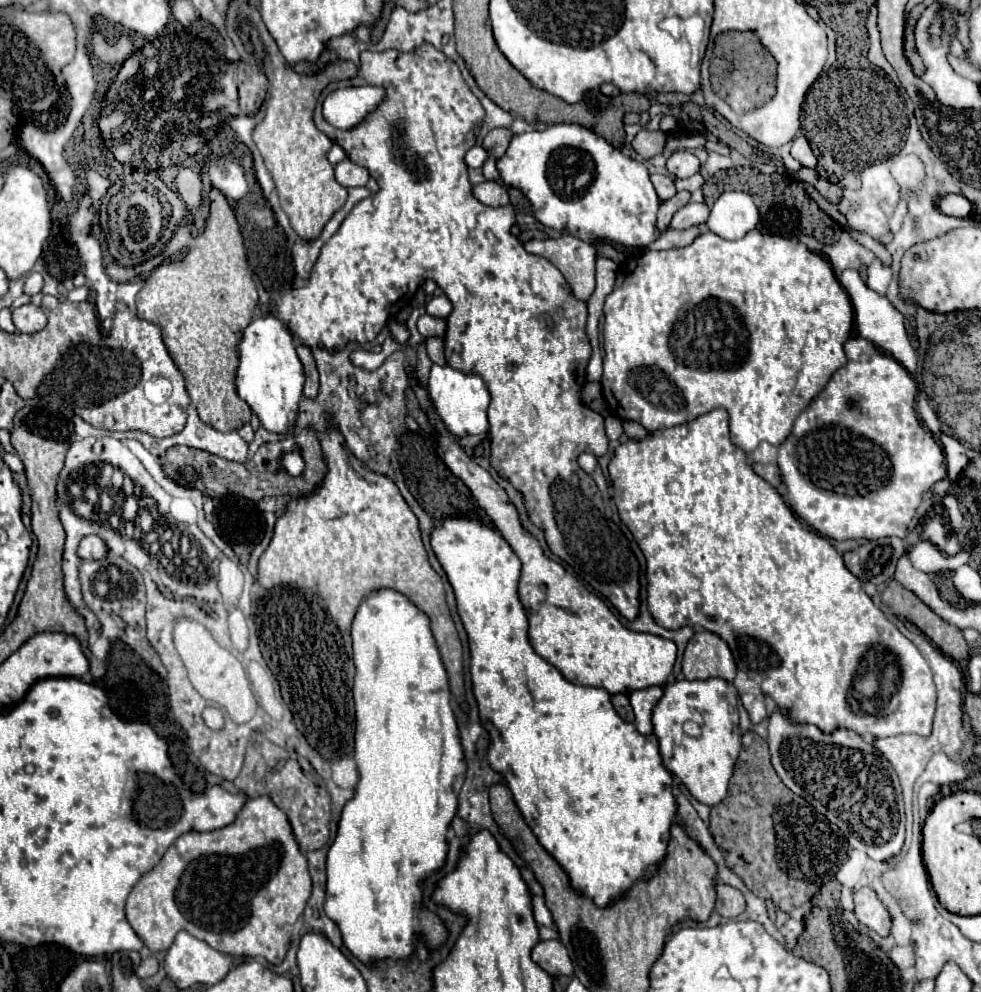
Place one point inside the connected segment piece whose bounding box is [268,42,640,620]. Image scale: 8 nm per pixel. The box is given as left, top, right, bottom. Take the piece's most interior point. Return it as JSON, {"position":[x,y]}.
{"position":[514,321]}

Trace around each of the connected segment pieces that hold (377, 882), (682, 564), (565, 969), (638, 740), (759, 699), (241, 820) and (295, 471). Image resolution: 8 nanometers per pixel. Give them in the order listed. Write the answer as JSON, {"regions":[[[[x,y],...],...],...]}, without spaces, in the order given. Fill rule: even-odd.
{"regions":[[[[380,588],[370,592],[362,604],[356,610],[354,622],[352,622],[352,646],[354,646],[354,666],[356,666],[356,676],[354,676],[354,686],[352,686],[352,694],[354,694],[354,702],[356,702],[356,732],[354,732],[354,758],[358,764],[358,774],[360,780],[356,784],[354,790],[354,798],[350,802],[346,802],[340,822],[338,822],[338,834],[334,838],[334,844],[328,850],[328,862],[326,862],[326,870],[328,870],[328,882],[326,882],[326,904],[324,904],[324,912],[328,914],[328,918],[332,918],[344,938],[346,948],[362,962],[372,962],[378,958],[394,958],[394,960],[406,960],[414,954],[414,946],[412,946],[412,936],[414,934],[422,934],[424,942],[428,948],[438,948],[444,940],[446,940],[446,926],[430,912],[420,908],[420,882],[434,874],[436,870],[442,868],[444,860],[446,860],[446,830],[450,820],[456,814],[456,798],[458,792],[464,784],[466,778],[466,760],[464,760],[464,752],[462,752],[462,742],[460,742],[460,732],[458,732],[458,724],[456,724],[456,716],[452,710],[452,694],[450,694],[450,686],[448,686],[448,674],[446,668],[442,664],[432,628],[430,628],[430,618],[402,592],[392,590],[392,588]]],[[[716,408],[708,414],[694,418],[688,424],[654,430],[646,438],[626,440],[618,444],[618,448],[610,458],[608,472],[614,488],[612,498],[616,502],[620,520],[630,528],[634,540],[638,542],[646,558],[646,600],[654,622],[668,630],[678,630],[684,626],[700,626],[720,636],[730,646],[738,668],[744,670],[750,678],[760,680],[762,692],[768,694],[776,702],[776,706],[792,710],[792,716],[798,722],[816,724],[828,732],[838,726],[844,726],[844,728],[856,730],[858,734],[872,734],[872,736],[894,736],[894,734],[908,734],[908,732],[928,736],[932,730],[932,718],[936,710],[936,688],[932,682],[932,672],[924,662],[922,654],[906,636],[900,634],[900,630],[892,622],[888,622],[882,610],[874,606],[870,596],[864,592],[862,582],[846,568],[842,562],[842,556],[834,550],[830,540],[826,536],[820,536],[816,530],[804,526],[804,522],[796,518],[794,510],[784,502],[778,490],[752,470],[752,466],[746,462],[746,452],[732,444],[728,424],[730,424],[728,412],[724,408]],[[870,648],[876,648],[870,652],[872,658],[862,662],[862,658]],[[858,680],[864,680],[864,688],[860,688],[860,692],[850,692],[852,688],[856,688],[854,684]]],[[[542,940],[532,950],[532,960],[544,968],[550,976],[572,976],[570,956],[560,940]]],[[[480,514],[448,516],[438,526],[432,528],[430,544],[454,588],[456,602],[458,602],[458,614],[460,614],[462,624],[468,634],[470,656],[472,656],[470,658],[472,690],[474,690],[474,698],[478,702],[480,720],[484,722],[484,728],[490,734],[488,762],[496,772],[500,772],[506,778],[508,788],[512,790],[514,800],[516,800],[520,812],[524,814],[524,820],[528,822],[528,826],[532,826],[532,832],[536,834],[538,842],[560,862],[560,866],[564,866],[564,870],[568,870],[568,874],[572,874],[572,882],[576,882],[576,886],[580,886],[580,890],[584,890],[584,894],[588,894],[598,906],[608,906],[608,902],[612,902],[612,898],[616,898],[616,894],[620,894],[620,890],[628,890],[628,886],[632,886],[632,882],[636,878],[640,878],[640,874],[644,874],[644,870],[648,870],[648,866],[652,866],[652,862],[660,862],[660,858],[664,858],[670,824],[674,822],[674,816],[676,816],[676,800],[674,800],[674,794],[670,792],[672,790],[672,774],[666,770],[666,766],[662,762],[662,756],[658,750],[658,740],[654,734],[652,734],[652,738],[638,734],[634,724],[624,722],[616,714],[616,710],[612,706],[612,694],[608,690],[586,688],[586,686],[576,686],[576,684],[568,682],[556,666],[552,666],[548,660],[540,658],[534,652],[530,638],[528,638],[526,610],[518,596],[518,580],[520,580],[522,562],[516,556],[516,552],[512,550],[512,546],[508,544],[508,540],[490,522],[486,522],[486,518],[482,518]]],[[[740,694],[740,700],[754,724],[762,722],[768,716],[766,704],[764,704],[764,694]]],[[[258,796],[244,804],[230,826],[212,832],[182,834],[168,848],[160,864],[132,888],[126,900],[126,920],[152,954],[166,952],[176,934],[186,930],[222,954],[234,958],[252,956],[268,964],[280,964],[290,946],[292,926],[302,914],[310,890],[308,862],[298,850],[286,814],[268,796]]],[[[298,452],[284,454],[284,458],[282,458],[280,464],[282,464],[282,468],[284,468],[288,474],[292,474],[292,476],[300,476],[302,470],[304,470],[304,460],[302,460],[302,456],[300,456]]]]}

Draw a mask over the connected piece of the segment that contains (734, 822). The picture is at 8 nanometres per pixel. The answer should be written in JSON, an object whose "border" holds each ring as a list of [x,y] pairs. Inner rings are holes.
{"border":[[[750,730],[742,736],[742,748],[740,748],[740,756],[734,764],[734,772],[732,772],[730,786],[728,786],[728,796],[718,806],[714,806],[710,812],[710,832],[714,838],[722,838],[720,848],[726,854],[724,856],[726,866],[734,874],[738,874],[742,878],[742,882],[754,894],[758,894],[760,898],[770,898],[774,902],[776,910],[782,910],[788,914],[794,908],[800,908],[802,904],[806,904],[814,896],[814,892],[820,888],[824,876],[826,874],[828,874],[828,878],[832,876],[832,868],[834,868],[834,872],[838,870],[838,866],[846,858],[846,848],[848,848],[848,842],[846,840],[842,842],[840,828],[832,826],[820,812],[816,812],[812,806],[808,806],[808,802],[804,802],[804,798],[792,794],[792,790],[788,790],[784,786],[784,782],[776,776],[776,772],[772,770],[770,758],[768,758],[768,744],[754,730]],[[778,840],[784,840],[784,868],[776,860]]]}

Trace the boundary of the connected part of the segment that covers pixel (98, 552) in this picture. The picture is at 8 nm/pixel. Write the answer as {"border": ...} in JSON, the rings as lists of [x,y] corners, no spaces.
{"border":[[[84,536],[78,544],[78,556],[82,560],[100,560],[106,556],[106,544],[100,536]]]}

